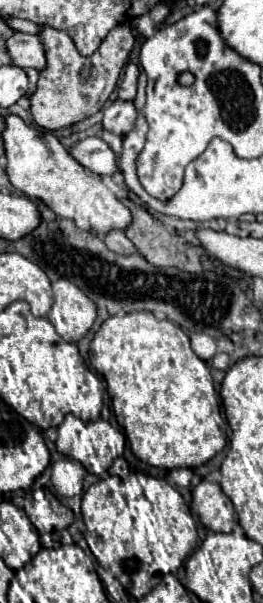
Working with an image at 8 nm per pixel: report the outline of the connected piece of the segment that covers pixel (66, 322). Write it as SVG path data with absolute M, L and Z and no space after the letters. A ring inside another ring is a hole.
M60 278L52 284L54 306L48 320L66 342L78 342L96 320L96 304L72 282Z

